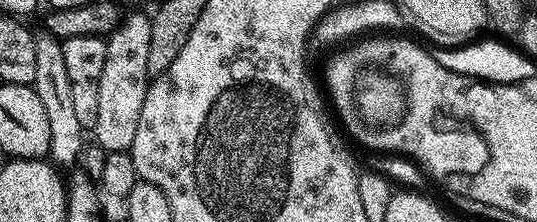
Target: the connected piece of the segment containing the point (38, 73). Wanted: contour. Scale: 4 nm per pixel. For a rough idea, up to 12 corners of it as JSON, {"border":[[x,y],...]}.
{"border":[[35,36],[35,83],[51,127],[49,157],[76,166],[87,144],[61,41]]}

